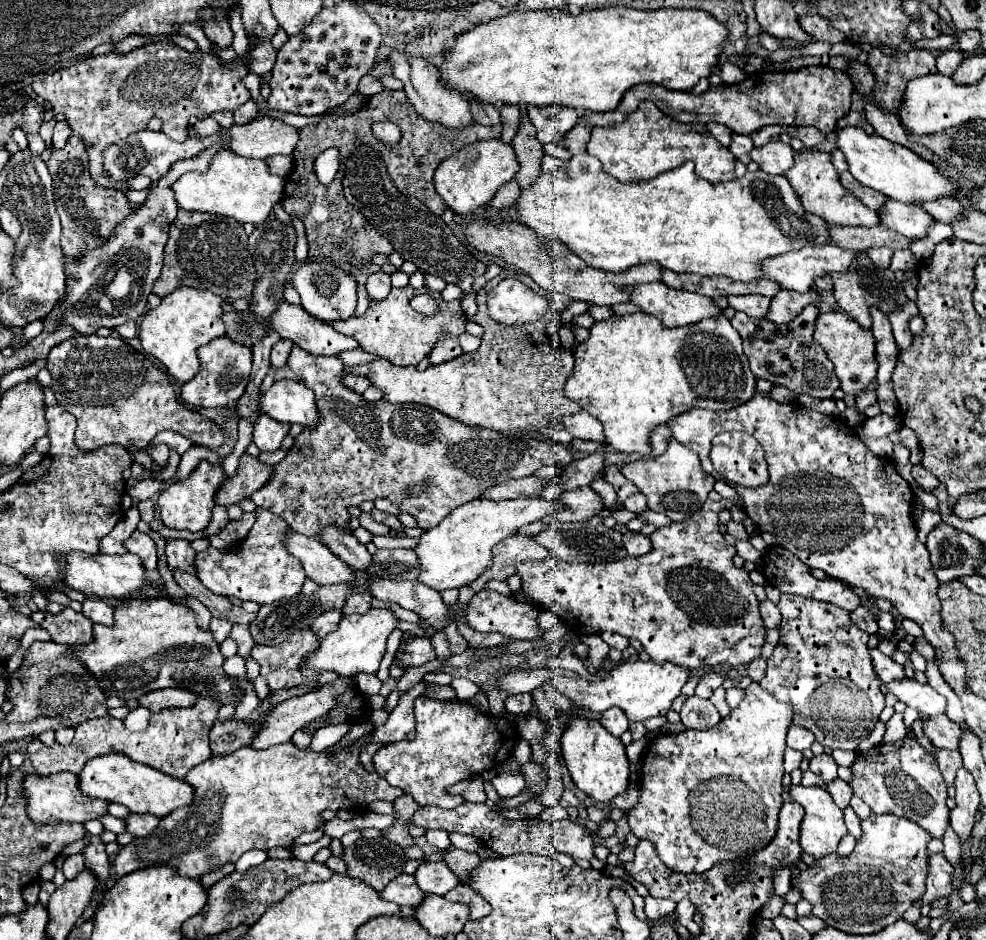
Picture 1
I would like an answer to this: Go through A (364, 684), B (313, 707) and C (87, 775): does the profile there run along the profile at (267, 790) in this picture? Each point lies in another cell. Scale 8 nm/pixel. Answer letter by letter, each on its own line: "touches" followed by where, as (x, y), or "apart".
A: apart
B: touches (269, 746)
C: touches (184, 805)

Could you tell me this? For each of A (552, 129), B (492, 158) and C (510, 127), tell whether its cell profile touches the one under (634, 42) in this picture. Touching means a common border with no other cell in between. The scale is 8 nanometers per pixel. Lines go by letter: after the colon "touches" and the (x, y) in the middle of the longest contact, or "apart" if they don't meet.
A: touches (555, 104)
B: apart
C: touches (507, 104)

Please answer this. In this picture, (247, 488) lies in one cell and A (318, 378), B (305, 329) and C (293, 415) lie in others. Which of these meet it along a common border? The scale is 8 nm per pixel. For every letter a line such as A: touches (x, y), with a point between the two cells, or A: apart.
A: touches (264, 483)
B: apart
C: apart

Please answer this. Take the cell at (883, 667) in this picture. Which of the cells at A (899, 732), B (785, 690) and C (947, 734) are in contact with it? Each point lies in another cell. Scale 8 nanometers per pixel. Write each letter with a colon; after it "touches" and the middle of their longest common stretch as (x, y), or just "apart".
A: apart
B: touches (873, 668)
C: apart

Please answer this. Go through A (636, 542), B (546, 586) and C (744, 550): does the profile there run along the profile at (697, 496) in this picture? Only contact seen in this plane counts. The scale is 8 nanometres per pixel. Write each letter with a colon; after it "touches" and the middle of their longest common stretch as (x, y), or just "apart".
A: apart
B: touches (692, 513)
C: apart

